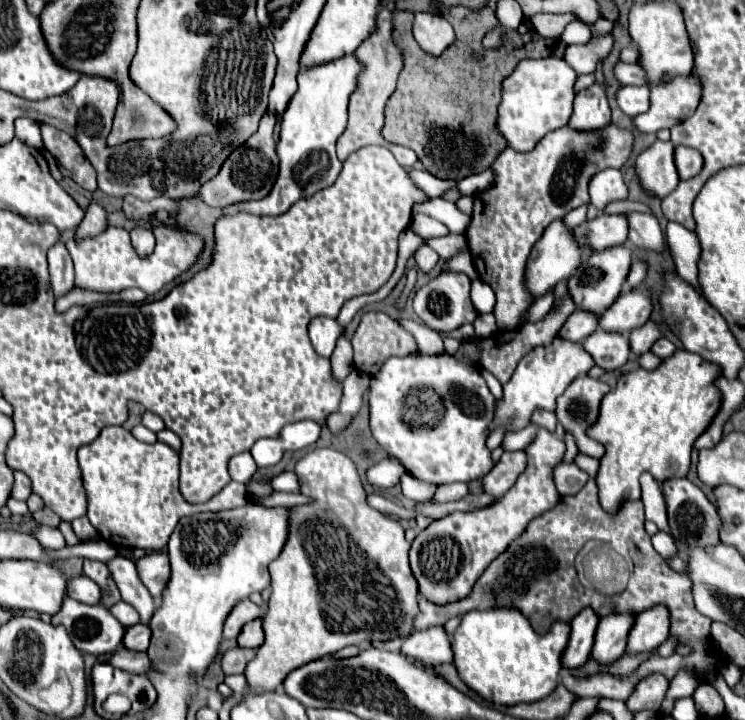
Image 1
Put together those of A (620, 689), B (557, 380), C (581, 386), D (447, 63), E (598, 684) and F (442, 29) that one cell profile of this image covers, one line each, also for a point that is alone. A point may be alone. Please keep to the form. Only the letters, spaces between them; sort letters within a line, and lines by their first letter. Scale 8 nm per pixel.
A E
B
C
D
F

